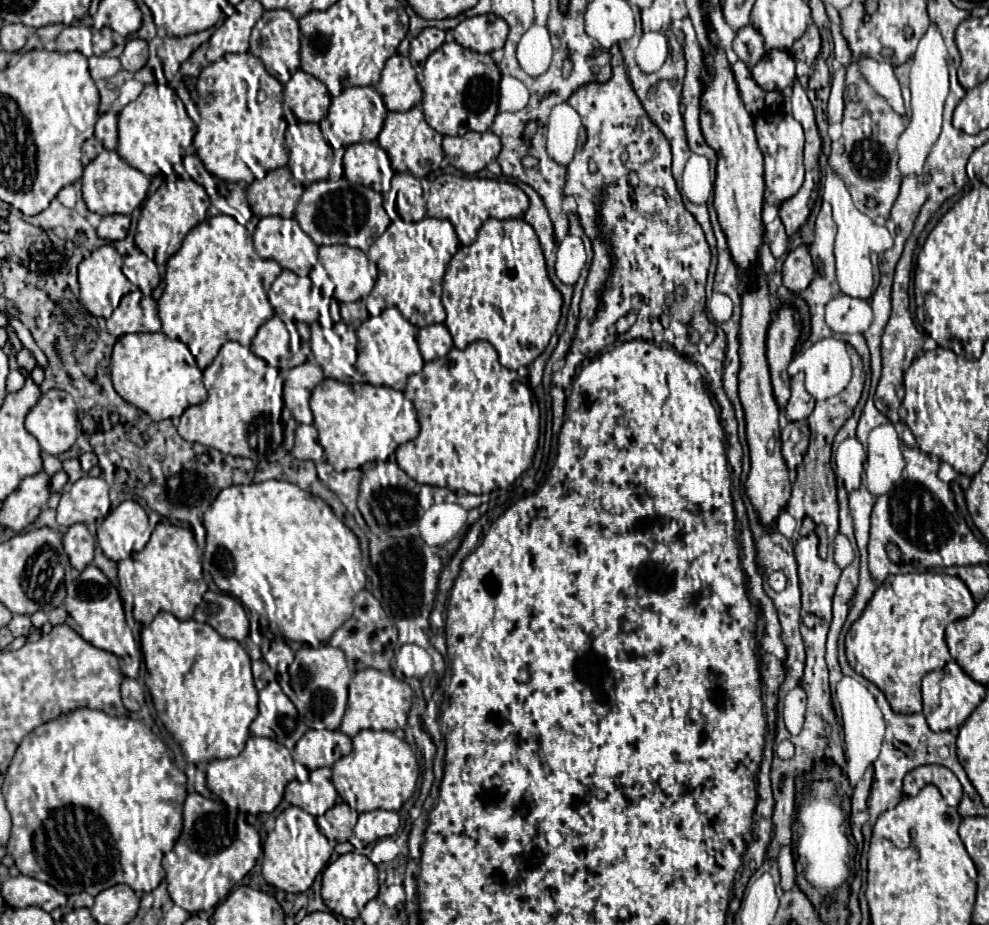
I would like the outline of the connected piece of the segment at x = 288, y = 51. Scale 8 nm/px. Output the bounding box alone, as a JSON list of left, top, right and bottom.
[250,10,300,84]

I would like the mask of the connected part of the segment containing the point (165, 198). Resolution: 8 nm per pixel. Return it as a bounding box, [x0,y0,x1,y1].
[134,178,210,266]

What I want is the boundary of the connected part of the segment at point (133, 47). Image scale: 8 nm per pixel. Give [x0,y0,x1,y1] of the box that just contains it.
[120,38,148,70]

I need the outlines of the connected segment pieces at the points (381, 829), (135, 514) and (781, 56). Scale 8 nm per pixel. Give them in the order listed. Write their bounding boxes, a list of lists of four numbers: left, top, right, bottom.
[[349,810,400,850],[98,500,151,562],[752,50,796,92]]

